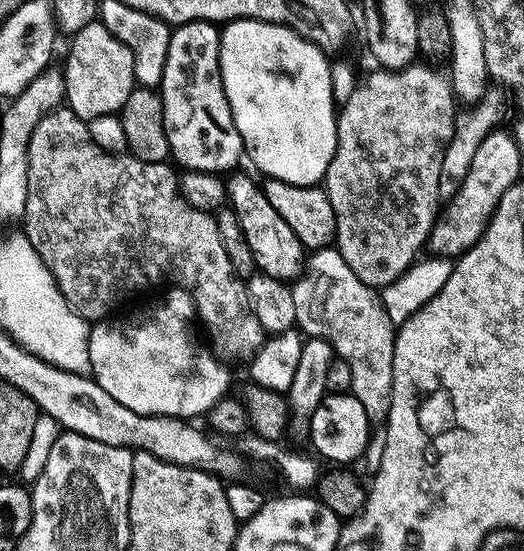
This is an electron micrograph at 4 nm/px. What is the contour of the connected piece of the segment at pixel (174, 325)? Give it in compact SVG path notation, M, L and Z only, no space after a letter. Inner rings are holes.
M172 287L171 292L167 292L163 296L163 304L155 304L152 308L144 310L140 316L127 316L124 320L115 320L116 318L108 318L91 324L91 333L89 334L89 362L91 363L91 376L99 383L101 390L105 390L105 394L117 398L117 402L121 402L121 406L129 406L129 410L137 410L137 414L145 414L146 416L177 416L180 418L195 418L191 416L202 417L218 400L222 400L228 395L231 384L231 376L227 373L228 365L220 360L210 347L195 333L195 324L197 328L197 313L195 311L195 303L190 294L183 288Z

